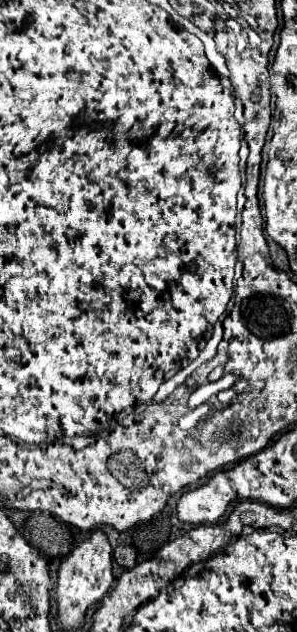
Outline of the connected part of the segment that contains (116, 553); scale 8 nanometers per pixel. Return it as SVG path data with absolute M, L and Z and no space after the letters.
M117 546L113 550L113 560L123 568L133 568L135 558L137 558L137 552L135 552L133 546Z

